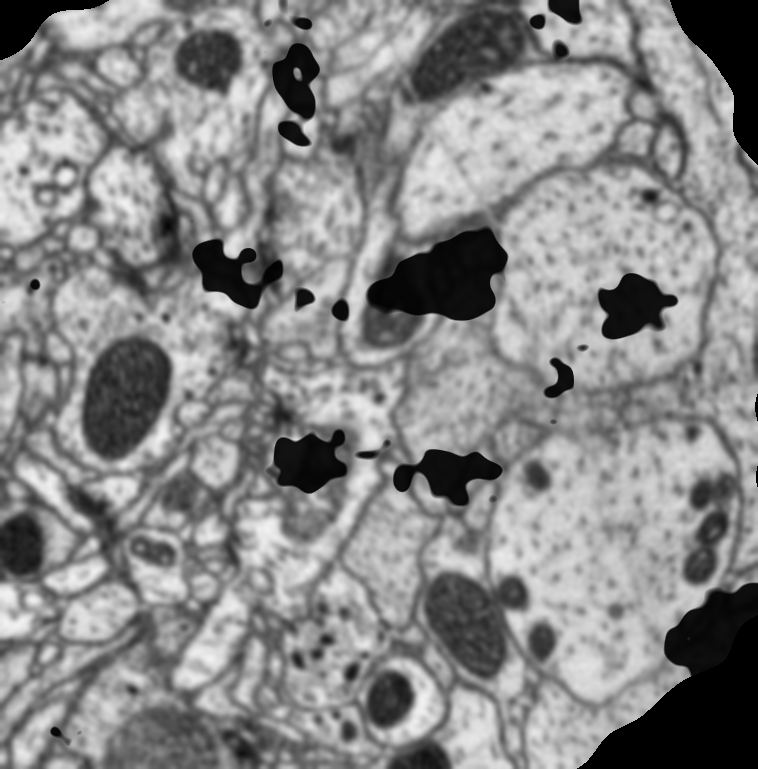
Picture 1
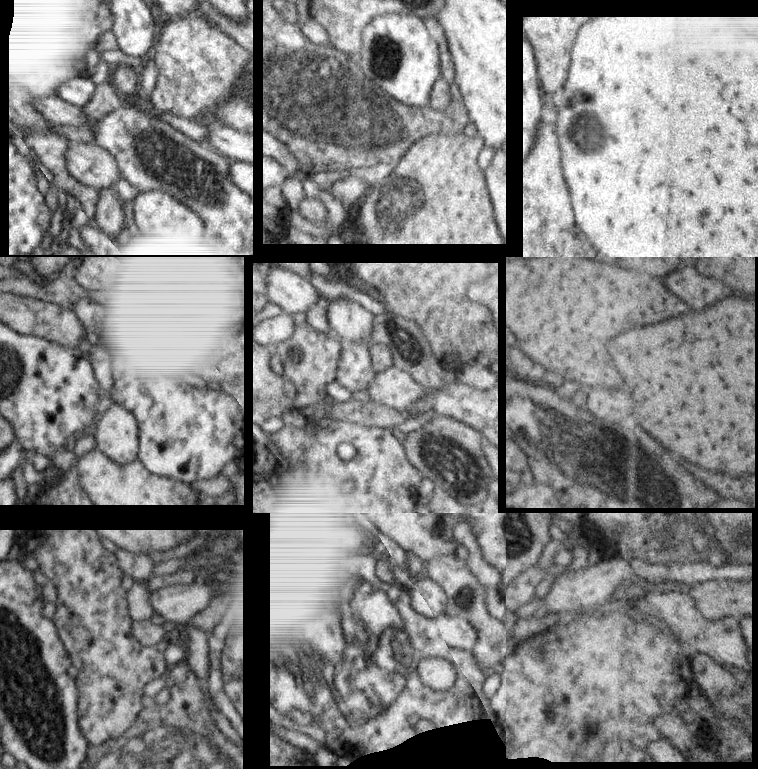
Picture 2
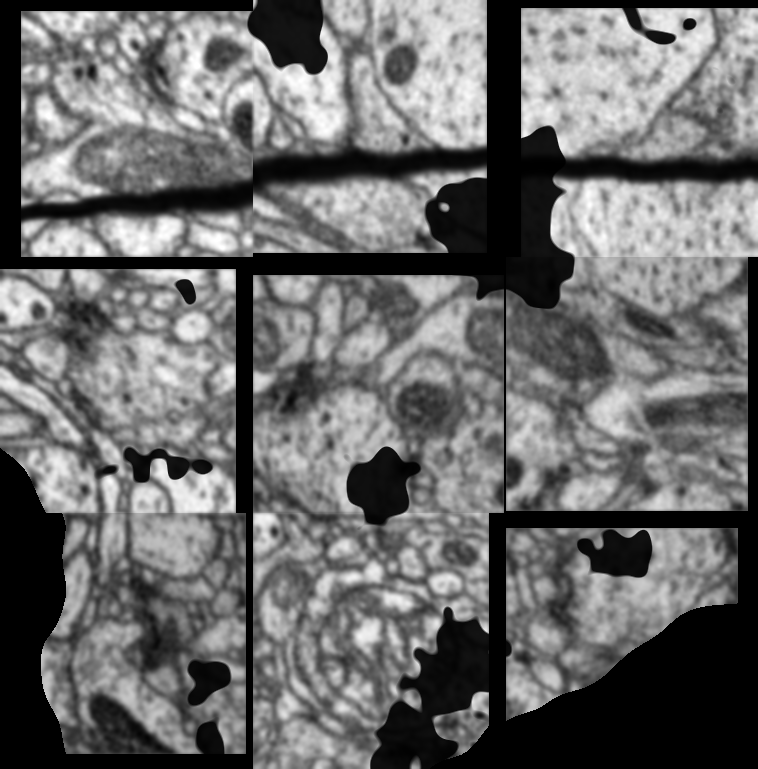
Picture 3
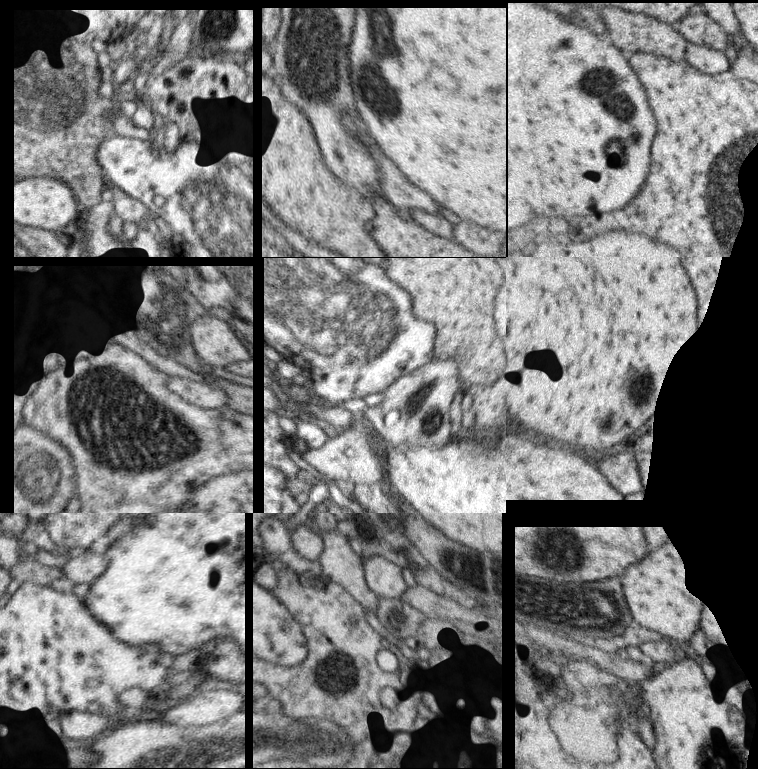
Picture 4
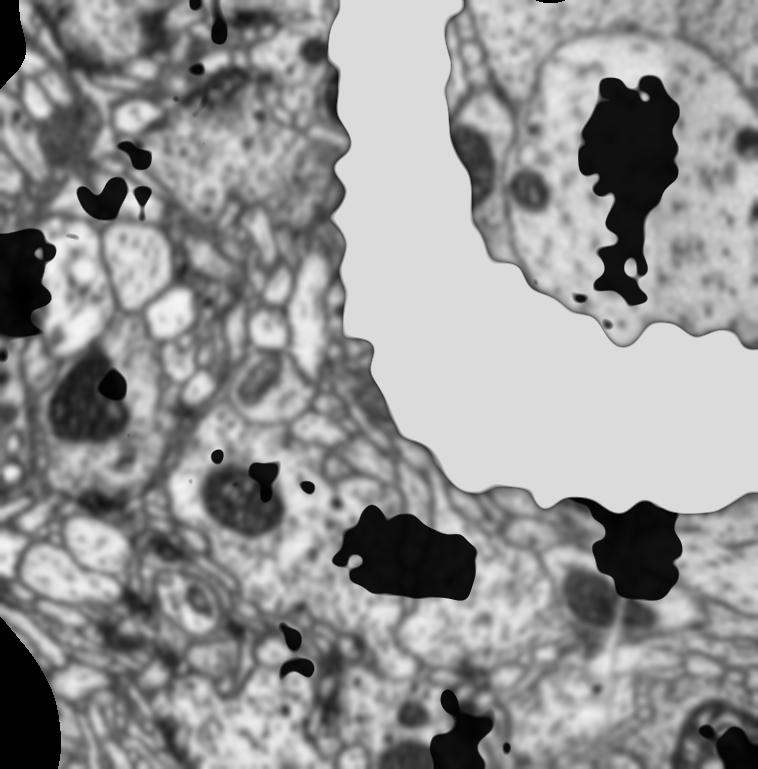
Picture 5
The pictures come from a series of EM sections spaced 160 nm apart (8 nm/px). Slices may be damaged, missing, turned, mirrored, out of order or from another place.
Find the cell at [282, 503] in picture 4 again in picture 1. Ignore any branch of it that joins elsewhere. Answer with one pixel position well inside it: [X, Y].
[135, 219]

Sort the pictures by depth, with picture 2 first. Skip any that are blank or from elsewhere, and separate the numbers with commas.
2, 3, 5, 1, 4

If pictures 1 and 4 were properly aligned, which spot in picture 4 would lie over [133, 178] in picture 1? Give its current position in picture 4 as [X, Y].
[211, 596]

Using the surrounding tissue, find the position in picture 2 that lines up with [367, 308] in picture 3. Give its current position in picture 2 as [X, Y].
[383, 354]

